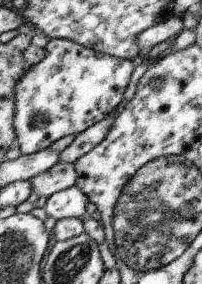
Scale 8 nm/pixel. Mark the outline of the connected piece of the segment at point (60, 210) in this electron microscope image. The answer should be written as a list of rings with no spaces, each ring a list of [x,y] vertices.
[[[73,186],[50,195],[44,208],[47,215],[56,220],[81,218],[86,213],[88,202],[88,197],[77,186]]]

